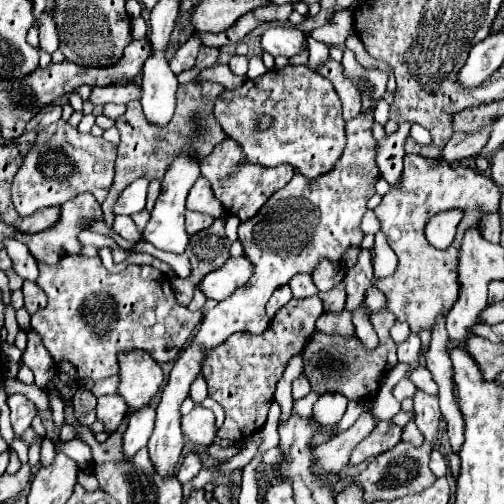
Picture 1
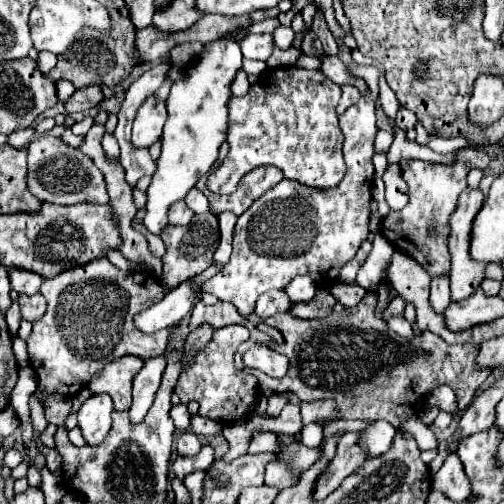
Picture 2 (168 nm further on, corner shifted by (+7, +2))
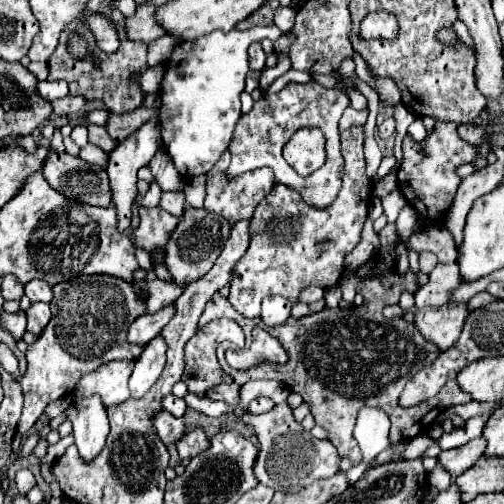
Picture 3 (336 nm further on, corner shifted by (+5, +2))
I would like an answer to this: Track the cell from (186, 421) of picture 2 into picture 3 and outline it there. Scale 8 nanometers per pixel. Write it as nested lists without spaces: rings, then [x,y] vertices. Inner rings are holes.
[[[167,394],[167,398],[163,398],[163,410],[167,410],[167,412],[171,412],[173,416],[181,418],[181,416],[185,414],[187,406],[185,406],[185,400],[183,400],[183,398],[177,398],[177,396],[173,396],[173,394]]]

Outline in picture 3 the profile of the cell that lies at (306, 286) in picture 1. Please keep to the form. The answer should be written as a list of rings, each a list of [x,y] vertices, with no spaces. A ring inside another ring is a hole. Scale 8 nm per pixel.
[[[307,286],[299,296],[301,302],[317,302],[319,298],[323,298],[323,288],[319,286]]]

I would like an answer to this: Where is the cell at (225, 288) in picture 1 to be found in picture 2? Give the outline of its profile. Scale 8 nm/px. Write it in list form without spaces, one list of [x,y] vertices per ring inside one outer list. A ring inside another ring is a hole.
[[[189,278],[181,286],[165,294],[161,302],[153,304],[143,314],[137,314],[135,324],[143,332],[157,332],[161,328],[173,326],[191,312],[197,296],[201,294],[203,294],[203,284],[195,284],[195,280]]]

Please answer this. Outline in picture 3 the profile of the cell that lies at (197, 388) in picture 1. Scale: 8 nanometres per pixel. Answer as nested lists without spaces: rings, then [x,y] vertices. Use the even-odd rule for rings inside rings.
[[[287,402],[277,404],[273,410],[259,416],[243,416],[243,422],[249,422],[255,428],[259,440],[259,456],[255,460],[255,478],[273,488],[275,492],[295,494],[315,480],[331,478],[339,470],[339,454],[331,442],[305,442],[303,426],[293,418],[293,410]]]

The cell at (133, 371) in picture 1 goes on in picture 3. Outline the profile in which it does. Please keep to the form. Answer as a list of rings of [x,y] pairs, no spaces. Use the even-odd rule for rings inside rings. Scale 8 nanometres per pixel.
[[[113,360],[109,364],[103,364],[99,370],[85,374],[77,382],[73,390],[73,398],[87,398],[99,394],[103,406],[121,404],[129,400],[127,380],[131,376],[131,370],[133,370],[131,360]]]

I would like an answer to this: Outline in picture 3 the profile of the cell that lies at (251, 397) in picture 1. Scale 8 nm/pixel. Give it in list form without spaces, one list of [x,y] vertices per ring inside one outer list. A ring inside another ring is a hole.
[[[221,318],[221,320],[213,320],[209,324],[205,324],[203,328],[197,330],[197,334],[187,342],[185,346],[185,372],[183,372],[183,382],[187,384],[187,388],[191,392],[195,392],[197,396],[203,396],[207,388],[215,386],[215,384],[221,384],[221,382],[231,382],[231,378],[221,370],[219,362],[217,362],[217,356],[215,356],[215,348],[219,342],[223,340],[231,340],[235,342],[239,348],[243,348],[245,344],[245,336],[243,336],[243,330],[237,326],[237,322],[233,320],[227,320],[227,318]]]

